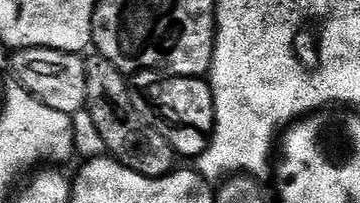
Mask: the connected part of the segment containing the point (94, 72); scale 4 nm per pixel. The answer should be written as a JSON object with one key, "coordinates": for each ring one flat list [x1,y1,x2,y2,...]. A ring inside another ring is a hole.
{"coordinates":[[100,56,94,58,94,62,90,61,87,66,87,114,93,117,93,126,97,129,97,134,109,149,106,151,127,168,148,178,162,178,165,174,172,174,178,165,177,158,173,155,173,146,141,115,140,108,133,103,133,94,125,83,126,75,106,58]]}

